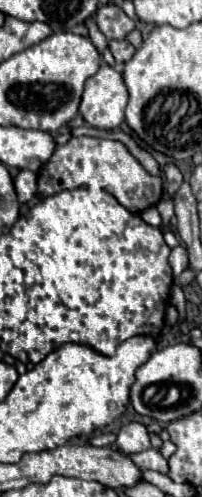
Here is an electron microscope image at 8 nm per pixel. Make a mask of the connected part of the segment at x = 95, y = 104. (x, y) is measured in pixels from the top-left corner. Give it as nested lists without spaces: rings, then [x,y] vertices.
[[[103,64],[95,76],[85,82],[85,92],[79,104],[83,120],[99,130],[115,130],[123,122],[127,106],[127,88],[123,76]]]

